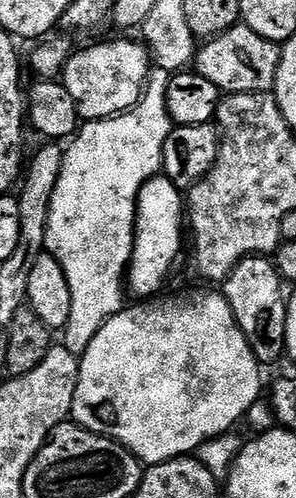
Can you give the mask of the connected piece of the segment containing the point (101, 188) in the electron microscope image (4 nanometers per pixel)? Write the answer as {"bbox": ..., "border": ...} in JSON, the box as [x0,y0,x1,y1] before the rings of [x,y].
{"bbox":[45,69,172,356],"border":[[[159,69],[151,70],[150,78],[143,90],[142,100],[130,111],[125,111],[122,115],[113,115],[110,119],[96,119],[86,121],[81,124],[80,130],[69,140],[62,157],[62,168],[60,169],[60,181],[56,181],[56,189],[52,193],[52,205],[48,213],[48,229],[46,230],[45,250],[56,261],[60,261],[60,269],[64,269],[64,277],[68,277],[68,289],[72,289],[72,313],[68,317],[68,325],[64,328],[64,345],[73,355],[81,356],[92,345],[92,337],[100,333],[100,329],[111,317],[123,310],[122,291],[124,295],[124,280],[130,265],[132,249],[134,248],[134,221],[138,218],[138,194],[142,186],[149,179],[153,179],[162,169],[162,154],[164,153],[164,141],[168,141],[168,133],[172,126],[168,105],[166,104],[166,94],[170,84],[171,72]]]}

